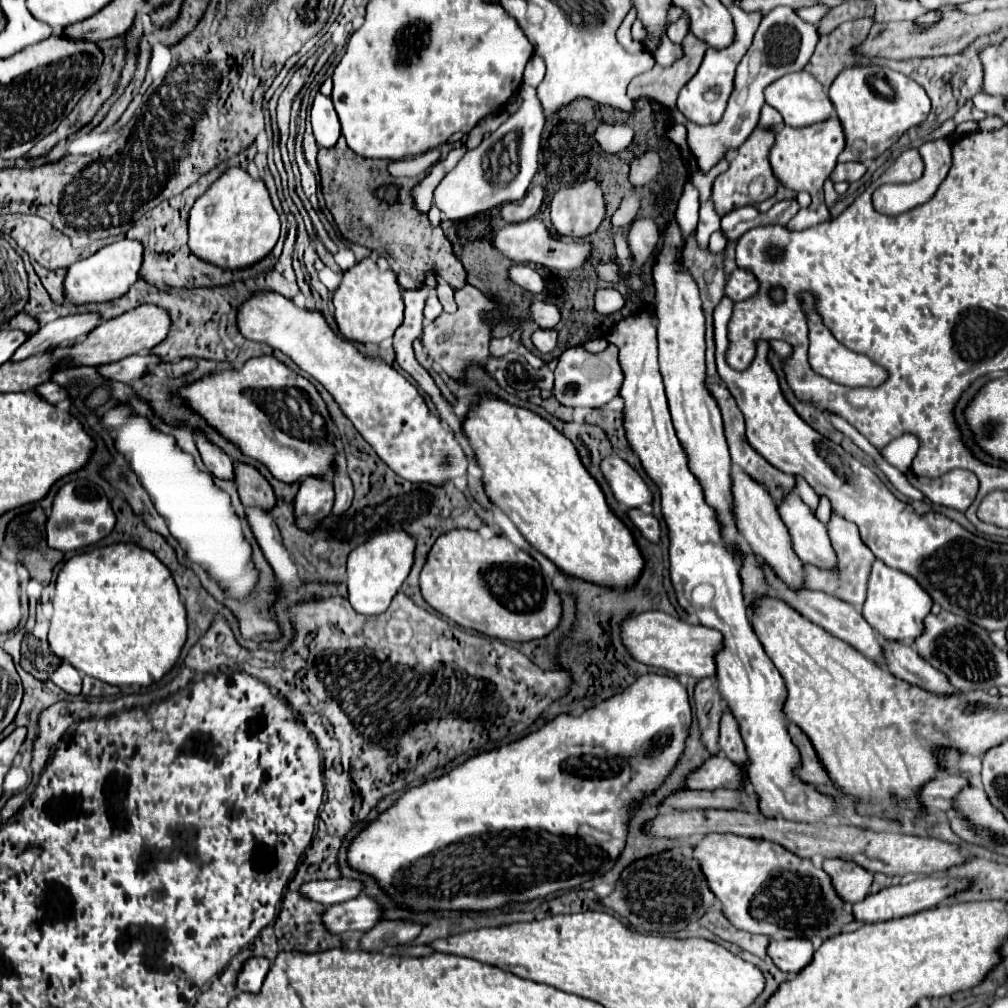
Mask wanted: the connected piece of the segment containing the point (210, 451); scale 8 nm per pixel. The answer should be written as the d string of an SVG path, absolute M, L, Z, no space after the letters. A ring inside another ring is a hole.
M196 433L196 445L202 455L204 465L208 467L208 471L214 477L224 479L224 481L234 481L234 465L226 453L222 453L218 447L214 447L202 433Z

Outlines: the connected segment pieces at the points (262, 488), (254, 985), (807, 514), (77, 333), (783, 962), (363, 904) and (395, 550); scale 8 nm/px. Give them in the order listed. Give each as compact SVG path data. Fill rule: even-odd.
M240 465L236 469L236 483L244 507L258 507L262 511L268 511L276 505L276 497L270 483L254 467Z
M250 957L242 965L242 969L240 969L238 977L236 977L236 983L234 983L236 989L238 991L246 991L246 993L260 991L262 981L264 981L268 969L270 969L270 961L268 959L264 959L264 957Z
M792 491L792 495L788 495L782 501L778 513L782 515L782 521L790 531L792 547L796 549L796 555L804 563L810 563L818 569L834 571L838 559L830 543L828 529L816 519L816 515L808 509L808 505L800 501L796 491Z
M94 313L56 319L44 327L40 327L34 335L30 335L28 341L24 345L20 345L20 349L12 355L12 361L40 355L54 345L68 345L70 341L74 341L74 339L86 335L90 329L94 329L98 319L100 319L100 315L94 315Z
M770 939L768 943L768 957L774 961L774 965L778 969L782 969L784 973L794 971L798 973L804 965L808 965L812 961L812 943L808 939Z
M360 895L352 901L344 901L340 905L332 905L324 913L324 923L330 933L344 933L348 929L370 931L382 917L380 903L370 895Z
M386 531L370 537L348 555L348 599L356 613L380 615L388 609L392 597L402 587L414 561L414 539L404 531Z

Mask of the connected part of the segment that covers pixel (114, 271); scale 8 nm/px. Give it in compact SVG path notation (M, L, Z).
M118 241L102 247L92 257L82 259L68 267L64 277L64 299L72 305L104 303L122 297L138 279L138 269L142 261L142 245L138 241Z

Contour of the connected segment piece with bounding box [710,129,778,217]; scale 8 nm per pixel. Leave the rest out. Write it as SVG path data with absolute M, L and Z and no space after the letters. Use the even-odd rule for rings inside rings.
M756 129L756 133L752 133L752 135L748 137L748 141L734 153L734 157L730 159L728 171L724 171L724 173L720 173L720 175L716 177L710 199L712 199L714 207L716 207L716 213L720 213L720 217L722 217L724 213L730 213L730 211L738 209L738 207L752 205L752 203L760 203L760 201L764 201L764 199L768 199L768 197L772 197L772 195L776 193L778 181L776 181L776 177L774 177L774 173L772 173L772 169L770 169L770 161L768 161L768 151L770 151L770 147L772 147L772 141L774 141L774 131ZM756 175L764 175L764 177L766 177L766 183L764 183L764 193L762 193L756 201L752 201L752 199L748 197L748 183L750 183Z

